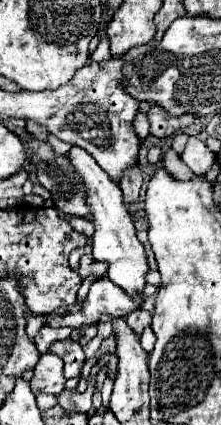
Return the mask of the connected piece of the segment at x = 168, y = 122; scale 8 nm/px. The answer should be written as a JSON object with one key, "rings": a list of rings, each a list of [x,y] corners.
{"rings":[[[153,105],[147,113],[149,117],[149,123],[151,123],[151,135],[153,137],[159,137],[159,139],[165,139],[165,137],[171,137],[175,133],[179,133],[181,129],[189,127],[195,123],[195,117],[193,115],[181,115],[181,117],[171,117],[165,109],[161,109],[159,105]]]}

